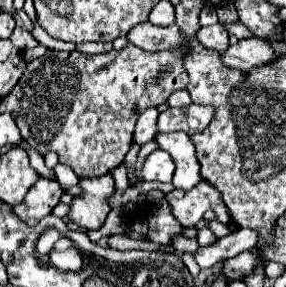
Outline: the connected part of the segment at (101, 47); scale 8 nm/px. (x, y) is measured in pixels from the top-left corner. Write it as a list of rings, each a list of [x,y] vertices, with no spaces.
[[[83,43],[83,45],[77,45],[77,51],[81,51],[81,53],[89,53],[89,55],[93,55],[93,53],[101,53],[101,51],[109,51],[109,49],[113,49],[113,45],[111,43]]]

